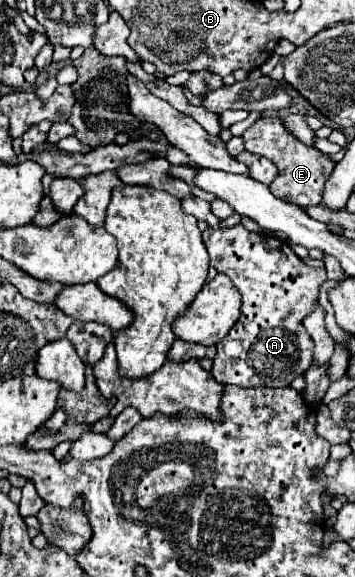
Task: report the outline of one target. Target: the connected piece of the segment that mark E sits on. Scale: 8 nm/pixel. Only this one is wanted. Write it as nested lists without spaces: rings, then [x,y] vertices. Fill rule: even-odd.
[[[263,116],[259,118],[251,128],[247,128],[243,132],[245,138],[245,150],[247,152],[255,152],[261,154],[265,158],[269,158],[271,162],[275,162],[275,166],[279,168],[277,178],[271,182],[271,192],[281,198],[287,200],[291,204],[297,204],[301,208],[305,206],[317,206],[321,202],[321,194],[323,194],[323,184],[329,178],[329,174],[335,168],[335,162],[331,162],[325,154],[321,154],[319,150],[305,146],[297,136],[293,136],[283,120],[279,116]]]

